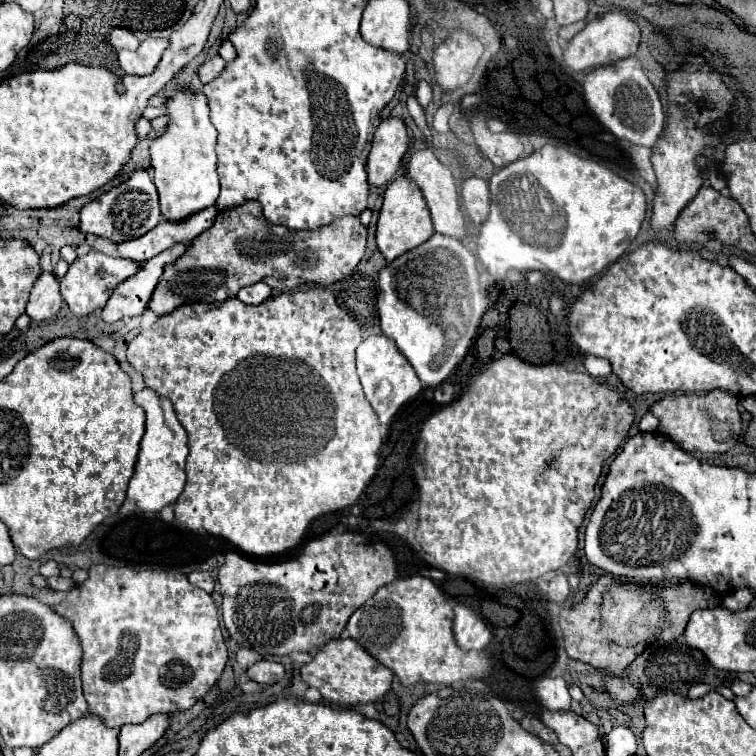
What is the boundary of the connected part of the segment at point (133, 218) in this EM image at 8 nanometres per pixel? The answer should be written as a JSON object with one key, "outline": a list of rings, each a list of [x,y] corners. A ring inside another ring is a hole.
{"outline":[[[138,169],[126,183],[118,185],[116,189],[104,193],[102,197],[90,201],[80,211],[80,225],[78,229],[82,233],[106,237],[114,243],[138,239],[144,233],[148,233],[152,227],[160,223],[160,205],[158,205],[158,193],[156,187],[148,175],[148,171]],[[154,219],[154,221],[150,221]]]}

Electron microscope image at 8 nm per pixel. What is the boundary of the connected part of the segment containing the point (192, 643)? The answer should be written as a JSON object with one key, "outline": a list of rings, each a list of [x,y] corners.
{"outline":[[[94,565],[90,577],[70,591],[38,591],[32,585],[30,595],[50,605],[66,617],[82,643],[82,683],[88,701],[88,713],[104,719],[108,727],[120,729],[128,723],[144,723],[150,715],[176,715],[188,711],[218,681],[228,651],[220,631],[214,599],[194,587],[184,573],[170,569],[132,569],[116,565]]]}

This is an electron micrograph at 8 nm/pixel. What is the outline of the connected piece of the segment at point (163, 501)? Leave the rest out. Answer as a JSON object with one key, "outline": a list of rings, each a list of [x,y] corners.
{"outline":[[[146,387],[134,393],[134,401],[146,411],[146,433],[140,445],[136,471],[128,485],[128,499],[134,499],[146,513],[158,513],[162,507],[174,503],[186,485],[184,465],[188,457],[188,435],[180,425],[172,403],[154,389]]]}

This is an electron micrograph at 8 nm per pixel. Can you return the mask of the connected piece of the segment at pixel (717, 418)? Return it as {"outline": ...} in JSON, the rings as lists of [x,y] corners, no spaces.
{"outline":[[[712,389],[706,395],[668,395],[650,411],[660,419],[658,431],[688,453],[726,453],[742,437],[738,397],[722,389]]]}

